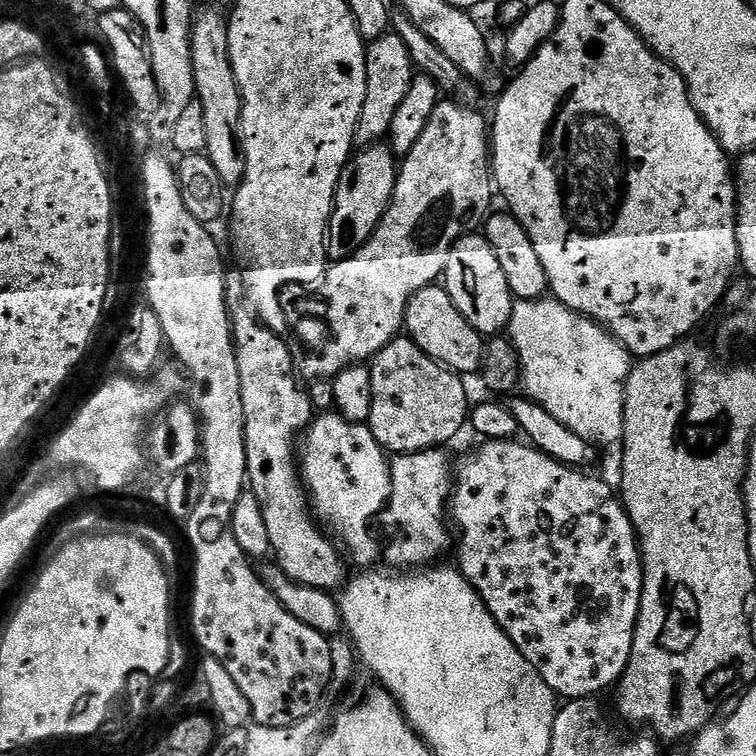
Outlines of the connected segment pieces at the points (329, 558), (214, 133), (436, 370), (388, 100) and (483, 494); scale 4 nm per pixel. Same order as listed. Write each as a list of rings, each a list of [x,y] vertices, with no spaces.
[[[268,510],[265,511],[264,517],[266,530],[270,534],[271,555],[276,556],[275,563],[295,584],[333,590],[332,588],[338,587],[343,582],[345,557],[341,549],[322,531],[321,525],[314,519],[311,511],[272,512]]]
[[[216,8],[195,13],[192,22],[192,70],[196,83],[196,99],[206,114],[206,146],[204,152],[214,162],[218,178],[225,186],[236,186],[244,178],[244,149],[238,135],[240,126],[240,91],[232,69],[228,49],[228,20]]]
[[[410,338],[391,340],[370,361],[374,406],[368,428],[389,454],[427,452],[448,446],[470,420],[468,392],[459,375],[425,354]]]
[[[389,30],[371,41],[366,48],[366,102],[362,102],[362,114],[358,114],[356,127],[357,149],[381,143],[389,135],[394,114],[404,101],[414,77],[414,65],[406,42]]]
[[[490,440],[481,443],[477,452],[472,452],[464,460],[464,465],[454,472],[454,487],[450,497],[450,520],[460,527],[460,564],[458,571],[474,586],[482,602],[502,629],[518,646],[518,650],[538,670],[538,674],[556,691],[557,697],[568,700],[583,700],[595,697],[603,688],[611,689],[623,676],[630,662],[636,619],[640,609],[640,599],[644,589],[644,560],[640,556],[640,541],[636,528],[630,522],[628,512],[621,497],[608,484],[595,480],[592,476],[583,476],[583,471],[567,464],[560,464],[550,458],[531,443],[520,444],[516,440]]]

